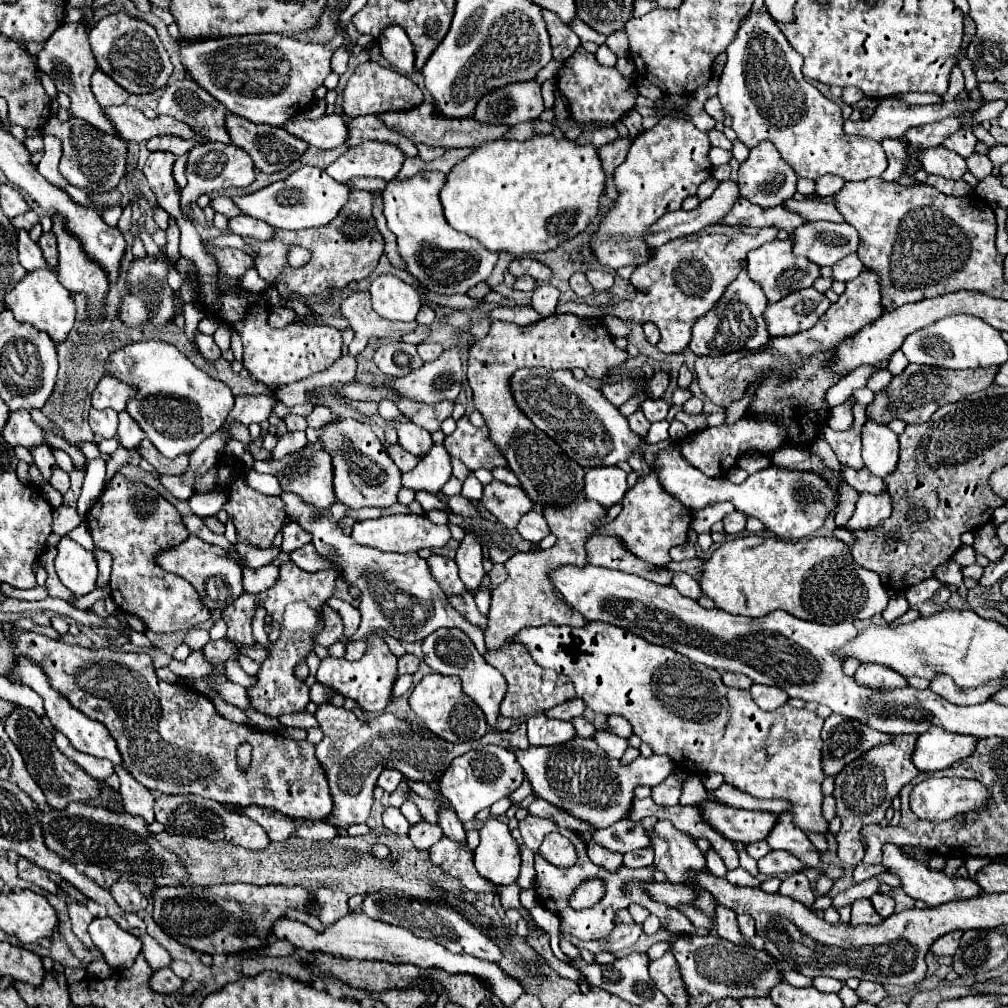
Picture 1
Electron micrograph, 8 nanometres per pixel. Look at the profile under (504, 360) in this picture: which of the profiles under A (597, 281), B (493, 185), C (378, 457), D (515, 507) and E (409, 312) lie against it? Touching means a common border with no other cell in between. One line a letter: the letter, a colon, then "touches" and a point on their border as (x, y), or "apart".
A: apart
B: apart
C: apart
D: touches (527, 495)
E: apart

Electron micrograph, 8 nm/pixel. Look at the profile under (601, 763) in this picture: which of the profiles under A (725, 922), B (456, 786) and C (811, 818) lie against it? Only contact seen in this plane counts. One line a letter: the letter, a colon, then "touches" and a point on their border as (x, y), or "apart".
A: apart
B: touches (519, 763)
C: touches (668, 756)

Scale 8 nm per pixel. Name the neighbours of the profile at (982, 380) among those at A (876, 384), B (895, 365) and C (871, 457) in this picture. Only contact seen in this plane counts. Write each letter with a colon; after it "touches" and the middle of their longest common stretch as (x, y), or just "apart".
A: touches (885, 386)
B: touches (903, 370)
C: touches (877, 423)

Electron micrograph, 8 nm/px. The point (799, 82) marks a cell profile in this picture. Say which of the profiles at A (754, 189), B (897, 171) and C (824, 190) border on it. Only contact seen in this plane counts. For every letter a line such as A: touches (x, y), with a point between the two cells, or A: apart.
A: touches (778, 152)
B: touches (886, 158)
C: touches (832, 174)

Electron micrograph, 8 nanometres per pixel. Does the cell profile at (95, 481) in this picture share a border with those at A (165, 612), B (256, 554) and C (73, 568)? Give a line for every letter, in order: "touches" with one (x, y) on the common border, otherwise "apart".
A: touches (93, 502)
B: apart
C: apart

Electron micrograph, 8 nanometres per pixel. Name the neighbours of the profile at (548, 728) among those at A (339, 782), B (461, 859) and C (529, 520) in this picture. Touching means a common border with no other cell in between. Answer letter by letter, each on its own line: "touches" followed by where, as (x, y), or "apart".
A: touches (526, 732)
B: apart
C: apart

